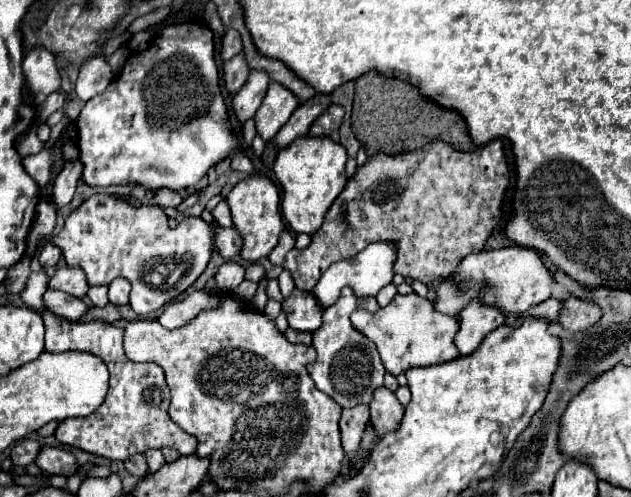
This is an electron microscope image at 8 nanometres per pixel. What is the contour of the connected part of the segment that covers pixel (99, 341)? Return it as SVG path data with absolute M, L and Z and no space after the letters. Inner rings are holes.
M41 268L39 272L31 272L21 292L21 300L27 306L43 312L45 320L45 350L49 352L67 352L81 350L99 356L111 374L109 392L105 402L97 408L97 412L85 418L69 418L59 424L55 430L55 438L61 444L81 448L85 452L109 458L109 460L125 460L133 454L145 452L149 448L175 448L179 454L193 454L197 448L197 440L183 432L169 416L171 394L165 382L163 368L155 362L131 362L123 352L123 328L107 324L103 320L93 322L69 322L61 320L49 312L45 312L42 301L48 286L47 274Z

